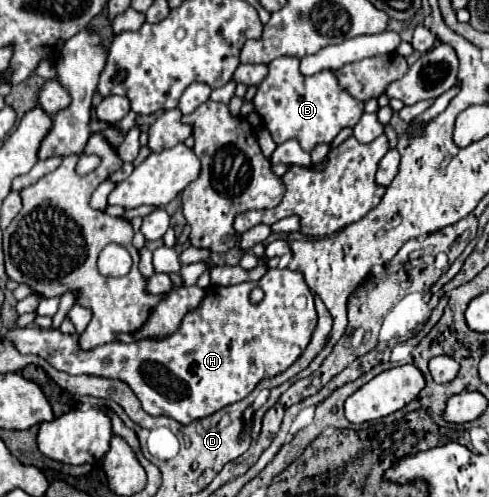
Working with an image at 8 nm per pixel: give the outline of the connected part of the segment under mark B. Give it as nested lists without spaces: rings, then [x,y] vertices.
[[[286,56],[268,64],[270,72],[258,84],[254,108],[264,120],[264,126],[270,130],[276,144],[294,138],[306,152],[310,152],[316,144],[330,144],[342,128],[356,126],[364,114],[364,102],[358,102],[346,90],[342,90],[330,70],[322,70],[314,76],[304,76],[298,70],[298,64],[298,58]]]

